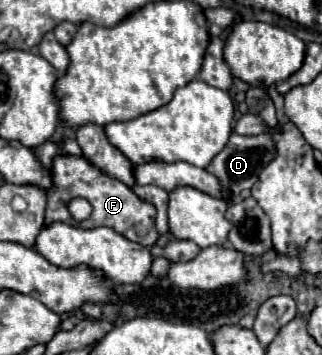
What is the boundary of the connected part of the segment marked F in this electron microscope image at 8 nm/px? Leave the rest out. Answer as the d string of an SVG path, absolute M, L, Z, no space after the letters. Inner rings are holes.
M59 156L53 160L51 172L55 174L55 190L47 196L47 214L45 214L45 224L47 222L65 222L81 228L97 228L97 226L107 226L125 236L131 242L139 242L141 246L153 246L159 240L159 232L155 228L155 206L147 200L141 200L129 186L119 182L117 178L107 176L101 172L97 166L93 166L89 160L81 156ZM73 198L85 198L91 202L93 212L87 220L75 222L67 210L67 204Z

